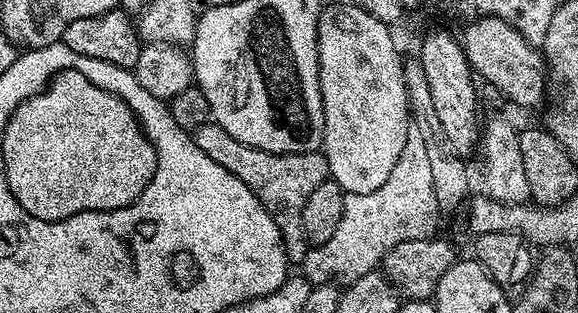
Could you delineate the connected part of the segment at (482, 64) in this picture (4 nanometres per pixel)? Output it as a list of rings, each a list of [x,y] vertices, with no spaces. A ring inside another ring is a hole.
[[[475,17],[461,34],[461,42],[472,72],[482,82],[484,79],[492,83],[519,107],[539,107],[542,103],[544,106],[545,92],[549,87],[548,68],[540,48],[531,44],[518,29],[500,19]]]

